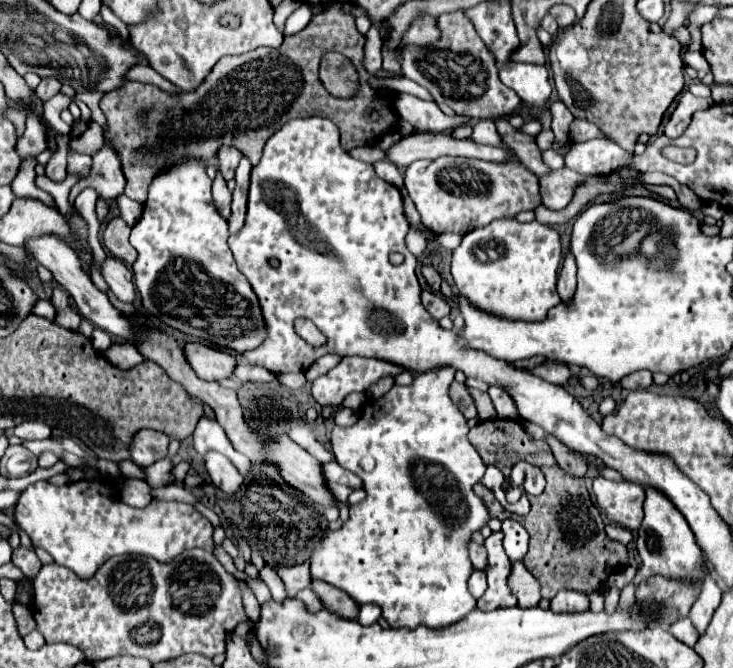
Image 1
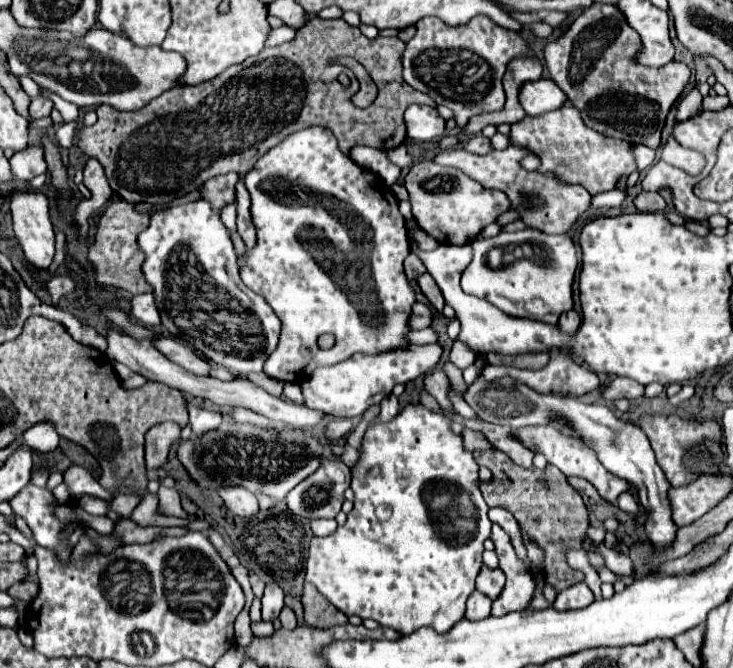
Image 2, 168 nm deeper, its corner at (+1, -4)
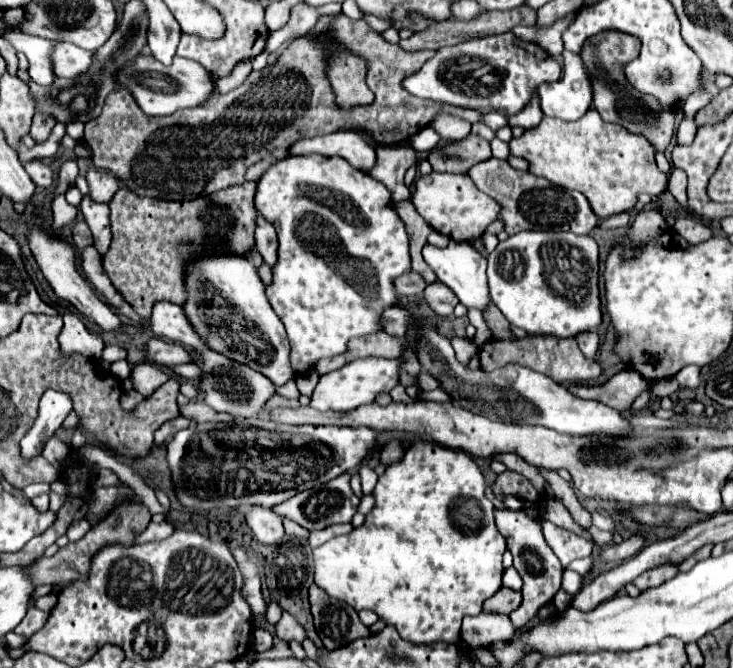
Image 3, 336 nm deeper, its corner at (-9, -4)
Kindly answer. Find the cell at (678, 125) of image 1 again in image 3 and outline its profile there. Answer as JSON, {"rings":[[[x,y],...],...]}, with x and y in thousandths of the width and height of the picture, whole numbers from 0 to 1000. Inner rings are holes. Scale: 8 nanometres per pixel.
{"rings":[[[925,251],[917,254],[911,284],[925,299],[930,313],[936,316],[939,313],[939,293],[936,293],[936,260],[933,260],[933,254],[925,254]]]}

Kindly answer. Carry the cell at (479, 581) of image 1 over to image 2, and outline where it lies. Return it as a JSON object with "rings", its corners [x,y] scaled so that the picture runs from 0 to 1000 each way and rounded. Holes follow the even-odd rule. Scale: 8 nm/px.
{"rings":[[[647,883],[644,892],[638,895],[636,925],[638,925],[638,928],[655,928],[655,925],[660,925],[660,922],[668,922],[668,904],[671,904],[671,898],[668,898],[663,889]]]}

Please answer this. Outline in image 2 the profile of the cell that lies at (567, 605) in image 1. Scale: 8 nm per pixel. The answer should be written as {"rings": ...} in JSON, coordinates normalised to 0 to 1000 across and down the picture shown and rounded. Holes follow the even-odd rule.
{"rings":[[[791,871],[791,874],[783,874],[780,880],[764,886],[753,907],[759,913],[786,913],[786,910],[799,910],[808,901],[810,901],[810,892],[808,892],[805,880],[799,877],[799,871]]]}

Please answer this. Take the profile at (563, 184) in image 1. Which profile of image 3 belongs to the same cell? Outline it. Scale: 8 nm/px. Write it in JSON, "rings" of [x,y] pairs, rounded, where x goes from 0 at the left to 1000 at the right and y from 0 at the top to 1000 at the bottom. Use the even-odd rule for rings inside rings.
{"rings":[[[668,237],[649,246],[641,257],[647,275],[674,296],[682,305],[679,329],[688,332],[688,347],[696,353],[712,344],[737,344],[737,347],[783,347],[783,350],[805,350],[816,335],[799,293],[786,284],[769,284],[756,278],[745,266],[734,266],[723,257],[701,254],[690,240]]]}

